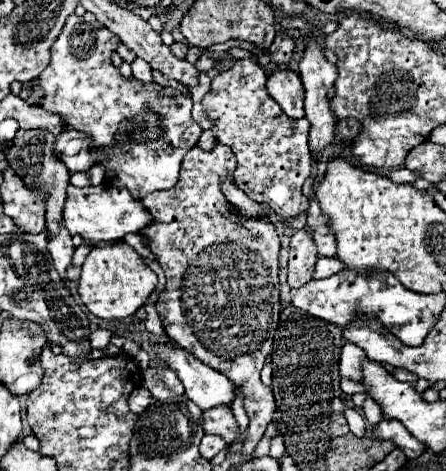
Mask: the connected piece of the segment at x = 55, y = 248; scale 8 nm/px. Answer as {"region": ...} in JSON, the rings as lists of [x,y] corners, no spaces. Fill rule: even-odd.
{"region":[[[61,227],[61,233],[55,235],[55,239],[51,239],[51,243],[49,243],[49,253],[51,253],[51,261],[53,261],[55,269],[57,269],[57,273],[61,275],[63,283],[67,283],[65,273],[67,273],[67,267],[71,265],[73,251],[75,251],[73,241],[71,241],[71,237],[67,235],[67,229]]]}

